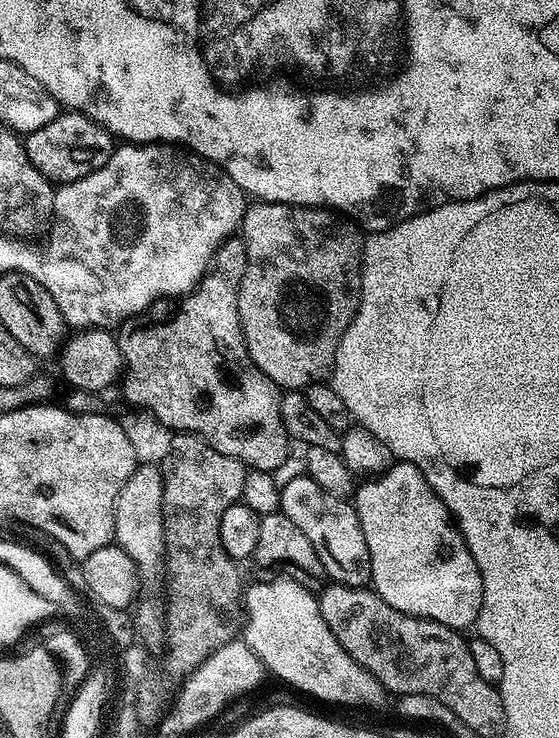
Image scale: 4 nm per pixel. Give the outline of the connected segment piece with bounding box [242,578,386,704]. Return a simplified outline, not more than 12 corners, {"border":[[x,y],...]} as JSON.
{"border":[[290,578],[242,592],[242,639],[265,669],[328,704],[384,687]]}

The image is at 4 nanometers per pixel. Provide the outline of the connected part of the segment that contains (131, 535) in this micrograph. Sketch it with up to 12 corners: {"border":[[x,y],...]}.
{"border":[[137,463],[116,499],[115,543],[161,587],[164,474]]}

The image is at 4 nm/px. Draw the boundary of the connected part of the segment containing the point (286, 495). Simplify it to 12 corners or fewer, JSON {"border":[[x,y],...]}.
{"border":[[305,474],[279,511],[310,538],[329,581],[371,581],[366,534],[347,499]]}

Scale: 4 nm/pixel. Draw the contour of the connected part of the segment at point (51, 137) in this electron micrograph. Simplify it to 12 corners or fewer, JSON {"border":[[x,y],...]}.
{"border":[[71,110],[23,137],[56,186],[106,166],[113,133]]}

